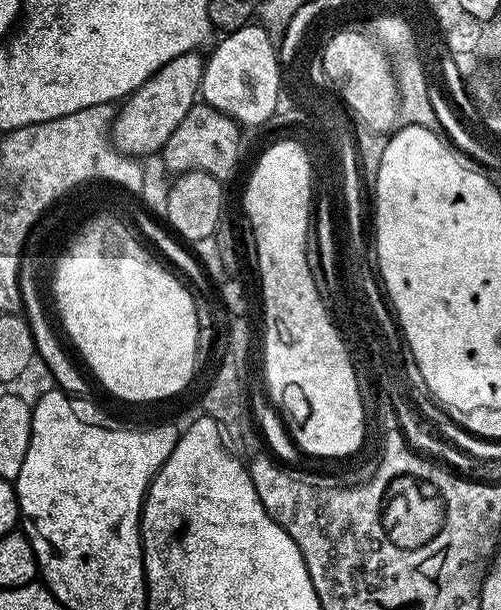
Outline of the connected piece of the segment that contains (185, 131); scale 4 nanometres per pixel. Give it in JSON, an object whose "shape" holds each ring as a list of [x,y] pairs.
{"shape":[[[197,102],[192,105],[186,118],[178,122],[178,130],[174,130],[174,134],[170,134],[170,138],[164,143],[164,164],[172,174],[205,172],[215,180],[228,182],[240,164],[240,132],[241,125],[229,116],[206,103]]]}

